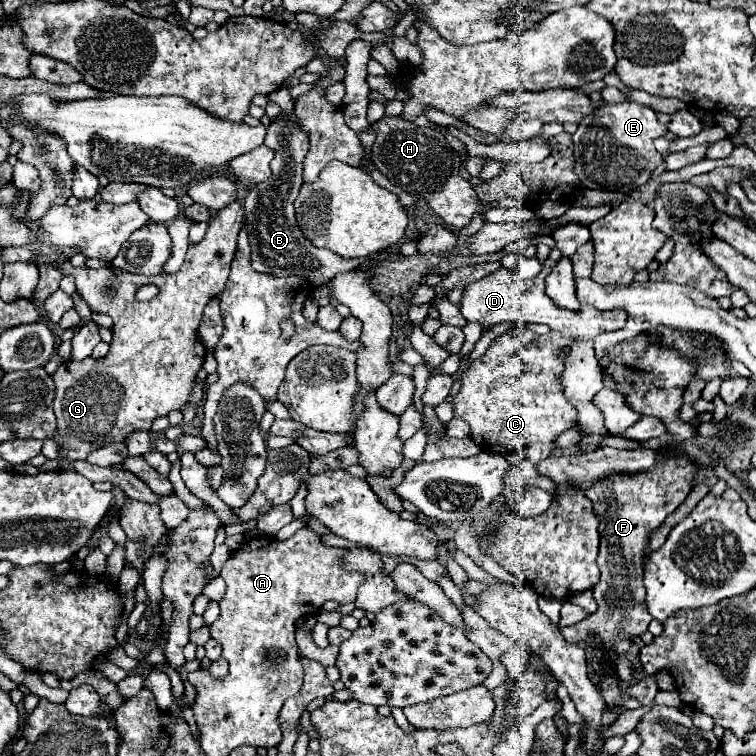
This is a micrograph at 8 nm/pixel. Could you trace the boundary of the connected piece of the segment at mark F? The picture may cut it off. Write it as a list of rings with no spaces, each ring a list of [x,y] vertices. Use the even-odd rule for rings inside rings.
[[[669,440],[661,446],[663,464],[659,468],[651,468],[651,472],[635,472],[635,476],[627,474],[611,474],[603,480],[597,480],[589,490],[587,498],[593,502],[593,512],[599,518],[599,534],[601,548],[597,564],[601,568],[601,580],[593,588],[593,598],[597,602],[597,612],[589,614],[589,618],[579,624],[561,628],[563,638],[571,642],[589,640],[599,636],[595,642],[595,652],[603,650],[611,656],[621,656],[629,650],[633,636],[641,636],[647,632],[649,622],[653,620],[647,614],[645,604],[645,586],[643,586],[643,550],[649,542],[649,534],[663,524],[663,520],[677,510],[679,504],[685,502],[687,494],[695,486],[695,474],[699,468],[691,468],[691,456],[679,450],[677,440]]]

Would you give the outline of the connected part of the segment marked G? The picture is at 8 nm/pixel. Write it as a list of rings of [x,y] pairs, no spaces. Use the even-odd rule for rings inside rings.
[[[231,204],[223,210],[219,210],[211,222],[209,222],[209,230],[205,234],[205,238],[197,244],[189,244],[189,250],[185,254],[185,262],[181,266],[179,272],[175,274],[163,274],[163,276],[153,276],[153,278],[147,278],[147,276],[141,276],[141,274],[129,274],[129,272],[121,272],[117,274],[117,270],[113,268],[101,268],[101,270],[93,270],[93,268],[75,268],[69,260],[61,258],[59,260],[59,266],[63,268],[63,274],[71,274],[75,276],[75,284],[77,284],[77,292],[83,296],[83,300],[91,306],[93,312],[99,312],[99,314],[107,314],[113,318],[113,340],[111,340],[111,352],[101,358],[101,360],[95,360],[95,358],[85,358],[81,362],[63,362],[57,372],[53,374],[53,380],[55,380],[55,398],[53,398],[53,410],[55,410],[55,416],[57,416],[57,430],[55,430],[55,436],[53,440],[57,442],[57,446],[61,446],[61,452],[69,458],[69,460],[85,460],[95,448],[103,448],[103,444],[113,444],[113,442],[123,442],[133,430],[151,430],[151,424],[155,418],[159,416],[167,416],[171,410],[183,410],[183,406],[189,402],[189,396],[191,396],[191,388],[193,388],[193,382],[197,378],[197,372],[199,368],[203,366],[203,360],[205,360],[205,346],[201,342],[201,338],[197,336],[197,328],[199,328],[199,322],[201,322],[201,316],[203,316],[203,308],[207,306],[207,302],[211,298],[215,298],[217,294],[223,292],[225,288],[225,282],[229,278],[229,270],[231,270],[231,260],[235,256],[235,250],[237,250],[237,236],[239,236],[239,230],[243,226],[243,218],[245,218],[245,212],[239,204]],[[135,278],[137,278],[137,284],[155,284],[159,288],[159,294],[149,300],[149,302],[139,302],[135,298]],[[107,288],[113,288],[113,294],[103,294]]]

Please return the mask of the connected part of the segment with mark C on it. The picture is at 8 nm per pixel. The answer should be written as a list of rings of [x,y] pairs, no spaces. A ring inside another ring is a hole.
[[[513,326],[505,334],[497,336],[487,352],[471,362],[471,368],[461,378],[461,390],[453,398],[455,404],[455,418],[461,418],[471,428],[471,438],[479,444],[485,452],[493,450],[495,454],[509,454],[509,452],[523,451],[525,446],[541,442],[553,444],[559,434],[571,428],[577,422],[577,412],[567,400],[563,398],[563,388],[559,382],[559,374],[563,364],[555,356],[559,348],[571,344],[569,338],[563,338],[561,332],[547,332],[543,336],[529,332],[525,326]]]

